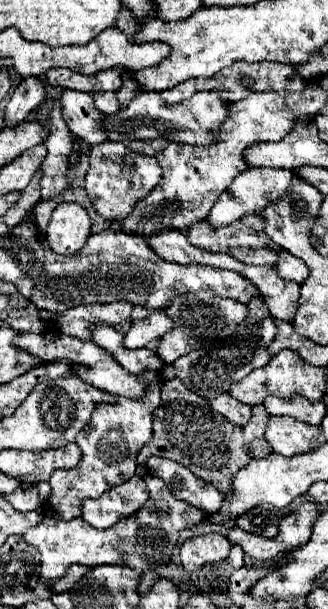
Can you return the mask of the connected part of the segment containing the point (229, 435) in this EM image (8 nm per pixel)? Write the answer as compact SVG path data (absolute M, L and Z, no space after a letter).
M173 378L173 380L167 380L167 388L163 388L163 392L161 392L161 406L153 412L153 438L145 444L143 452L147 452L147 456L163 456L163 458L175 460L175 462L187 466L201 480L213 484L219 492L229 492L231 478L237 474L237 470L247 466L251 460L251 456L247 454L249 442L255 438L261 438L265 434L267 420L269 420L269 416L263 405L256 405L252 408L251 419L245 428L237 428L237 426L229 424L221 414L213 412L205 398L195 396L193 392L187 392L187 388L179 380Z

